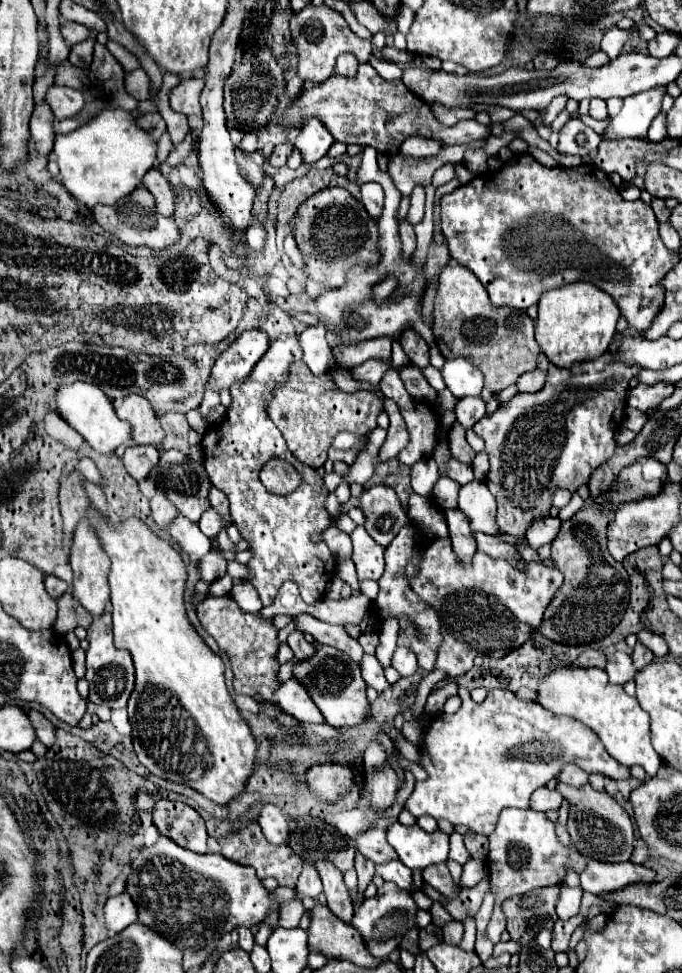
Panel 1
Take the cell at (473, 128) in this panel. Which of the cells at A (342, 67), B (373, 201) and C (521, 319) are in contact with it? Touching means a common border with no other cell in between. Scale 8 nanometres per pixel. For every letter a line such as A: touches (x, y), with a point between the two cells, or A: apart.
A: touches (349, 76)
B: apart
C: apart

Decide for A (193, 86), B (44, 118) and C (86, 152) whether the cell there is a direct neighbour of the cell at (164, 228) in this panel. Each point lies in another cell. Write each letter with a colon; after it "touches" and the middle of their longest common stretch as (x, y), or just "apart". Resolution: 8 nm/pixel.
A: apart
B: apart
C: touches (105, 204)

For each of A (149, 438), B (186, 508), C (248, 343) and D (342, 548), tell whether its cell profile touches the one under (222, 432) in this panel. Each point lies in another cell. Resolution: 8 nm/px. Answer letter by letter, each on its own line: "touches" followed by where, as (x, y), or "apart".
A: apart
B: touches (207, 475)
C: touches (252, 367)
D: touches (329, 549)

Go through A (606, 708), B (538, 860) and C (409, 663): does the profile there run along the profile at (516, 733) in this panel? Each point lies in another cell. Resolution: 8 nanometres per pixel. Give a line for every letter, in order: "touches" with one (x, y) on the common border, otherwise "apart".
A: touches (586, 726)
B: touches (502, 810)
C: apart

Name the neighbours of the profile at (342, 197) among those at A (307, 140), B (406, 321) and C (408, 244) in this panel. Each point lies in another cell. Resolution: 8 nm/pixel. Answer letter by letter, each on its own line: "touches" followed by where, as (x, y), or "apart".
A: apart
B: touches (364, 265)
C: apart

